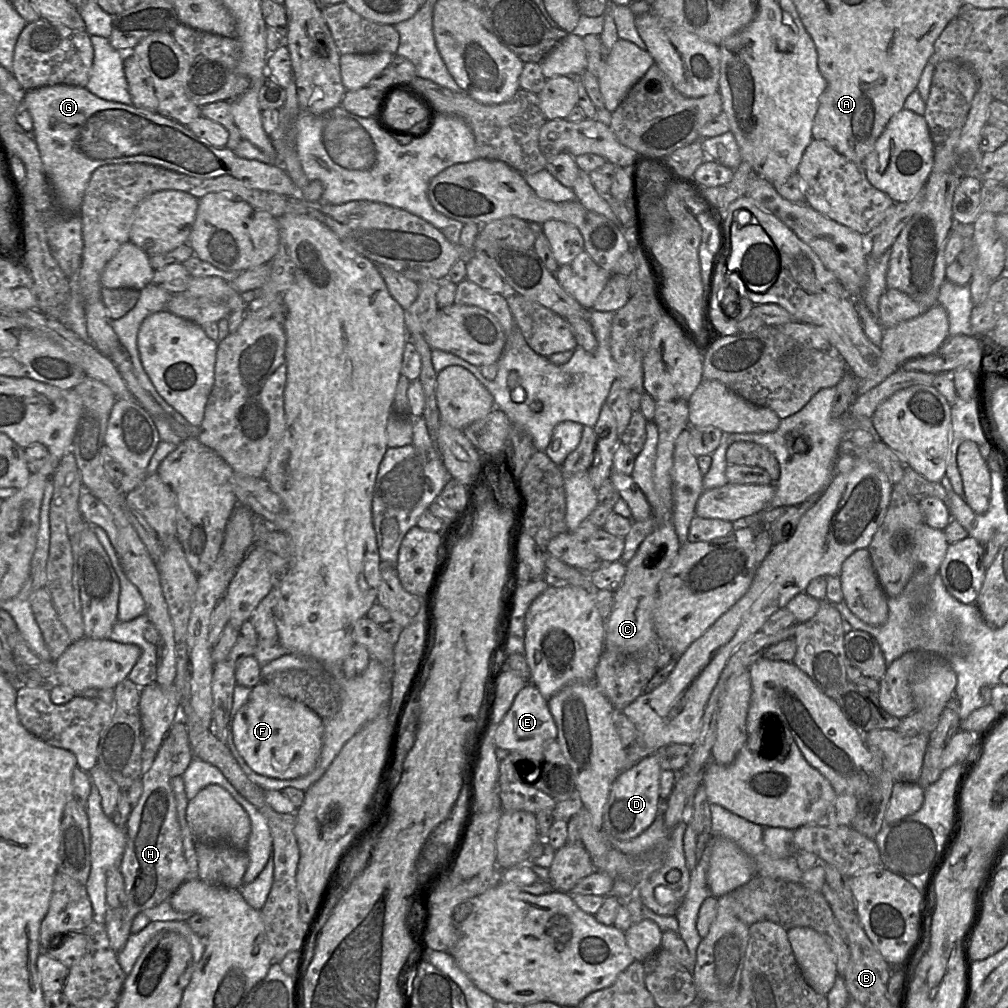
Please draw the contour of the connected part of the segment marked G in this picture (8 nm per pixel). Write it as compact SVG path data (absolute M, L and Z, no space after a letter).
M57 84L25 90L23 103L33 120L32 137L39 149L45 172L50 181L54 197L62 210L80 214L85 190L92 173L106 164L140 162L157 165L189 176L210 179L222 175L233 176L248 187L293 196L299 192L285 169L258 160L239 157L228 147L216 147L192 132L186 125L158 112L102 99L86 87Z

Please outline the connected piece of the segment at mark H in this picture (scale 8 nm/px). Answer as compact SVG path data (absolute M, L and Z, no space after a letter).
M164 738L156 756L146 764L141 776L143 792L137 804L132 806L126 823L126 846L119 864L125 883L126 901L119 908L108 909L105 917L110 946L116 953L125 946L135 916L168 900L186 881L189 871L183 851L175 796L171 787L171 767L170 739Z

